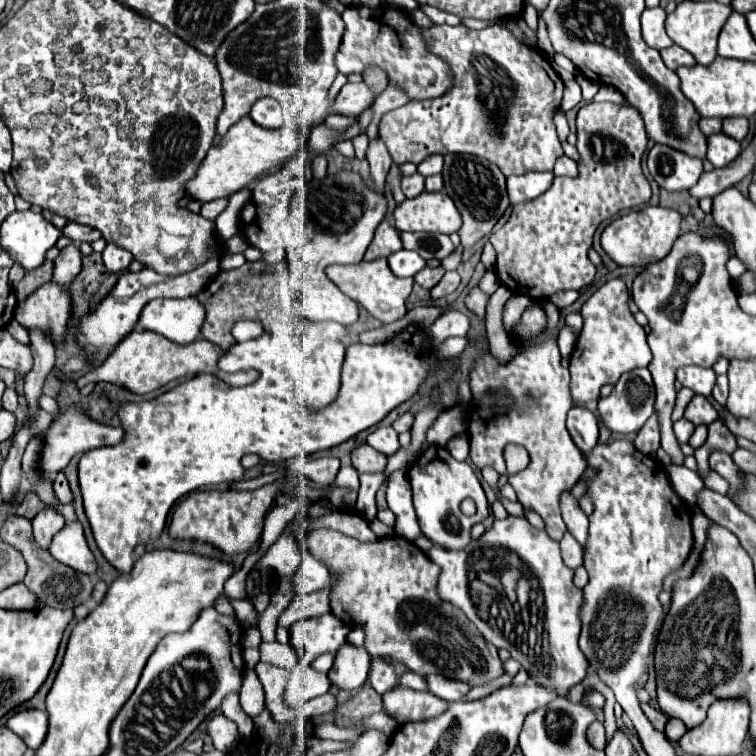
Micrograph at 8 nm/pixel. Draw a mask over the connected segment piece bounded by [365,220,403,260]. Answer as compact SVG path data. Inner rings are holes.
M385 220L377 226L373 242L369 244L365 252L365 260L377 260L377 258L387 258L389 254L401 250L401 238L393 226L389 226Z

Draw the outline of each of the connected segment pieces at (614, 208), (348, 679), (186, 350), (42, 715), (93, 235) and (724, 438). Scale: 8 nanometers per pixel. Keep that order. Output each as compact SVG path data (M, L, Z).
M589 102L589 104L585 104L581 110L579 110L579 114L577 114L577 152L581 154L581 158L579 158L579 174L575 176L575 178L565 178L565 176L557 176L555 180L553 180L553 184L551 184L551 188L545 192L545 194L541 194L539 198L535 198L535 202L527 202L525 206L515 206L513 208L513 212L511 212L511 218L507 220L507 224L501 228L501 230L497 230L495 234L491 234L489 236L489 242L495 246L495 250L497 250L497 262L495 262L495 266L497 266L497 278L501 280L501 284L503 286L507 286L513 294L523 294L523 296L529 296L529 298L533 298L533 300L545 300L547 296L553 296L555 292L561 292L561 290L579 290L579 288L583 288L583 286L589 286L591 282L593 282L593 278L595 278L595 266L591 264L591 260L587 258L587 252L591 250L591 246L593 246L593 234L595 234L595 230L597 230L597 226L603 222L603 220L607 220L607 218L611 218L615 212L619 212L619 210L623 210L623 208L633 208L633 206L641 206L641 204L647 204L649 202L649 198L651 198L651 186L649 186L649 182L647 182L647 178L645 178L645 174L643 174L643 170L641 170L641 156L643 156L643 152L647 150L647 132L645 132L645 124L643 124L643 118L641 118L641 114L633 108L633 106L625 106L625 104L613 104L613 102Z
M343 644L333 660L329 670L329 680L339 690L355 690L361 688L367 680L369 672L369 654L363 648L353 648L351 644Z
M133 330L115 346L115 350L111 350L111 354L103 360L103 364L93 368L89 374L85 374L81 382L89 384L89 382L105 380L105 382L125 386L135 394L147 394L183 376L195 376L195 374L213 374L217 378L225 376L217 368L217 362L221 356L223 356L223 350L219 350L219 346L203 338L197 338L195 342L189 342L189 344L177 344L149 330L147 332Z
M39 708L19 710L13 716L9 716L7 726L25 740L25 744L33 750L37 750L47 734L47 712Z
M69 222L69 224L63 228L63 234L69 236L75 244L81 244L81 242L95 242L95 240L101 238L99 230L89 228L89 226L83 226L83 224L77 224L77 222Z
M715 420L715 422L709 424L709 438L705 440L705 444L701 448L695 450L697 472L699 472L701 478L709 476L709 472L711 472L711 468L709 468L709 456L715 450L723 450L727 454L733 454L737 450L735 436L729 432L729 428L721 420Z

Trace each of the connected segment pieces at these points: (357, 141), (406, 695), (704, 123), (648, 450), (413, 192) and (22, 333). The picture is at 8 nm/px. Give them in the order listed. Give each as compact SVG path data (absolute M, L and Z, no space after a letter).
M359 134L353 138L353 146L355 146L355 154L359 160L365 160L367 156L367 148L369 148L369 140L367 140L367 134Z
M397 686L395 690L383 694L383 710L399 724L433 718L435 714L441 714L447 708L449 702L405 686Z
M701 118L699 128L705 136L717 134L717 132L721 132L721 118Z
M653 414L647 420L647 426L643 430L639 430L637 438L635 438L635 446L647 454L655 458L655 452L661 448L661 434L659 434L659 416Z
M415 172L413 176L407 176L407 178L401 180L401 190L403 190L403 194L407 198L415 198L415 196L419 196L425 190L423 182L425 182L425 178Z
M11 320L11 322L9 322L9 324L6 326L6 329L16 340L30 347L30 343L28 343L30 342L28 331L23 328L16 320Z

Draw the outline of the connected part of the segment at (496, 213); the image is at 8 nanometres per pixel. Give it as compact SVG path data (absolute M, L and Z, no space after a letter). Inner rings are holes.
M447 154L443 166L443 182L445 182L445 192L451 196L451 200L455 202L455 206L463 216L463 226L459 228L459 236L461 244L469 248L477 240L487 236L497 224L497 220L503 216L503 212L507 210L509 200L505 190L505 178L501 170L485 158L471 154Z

